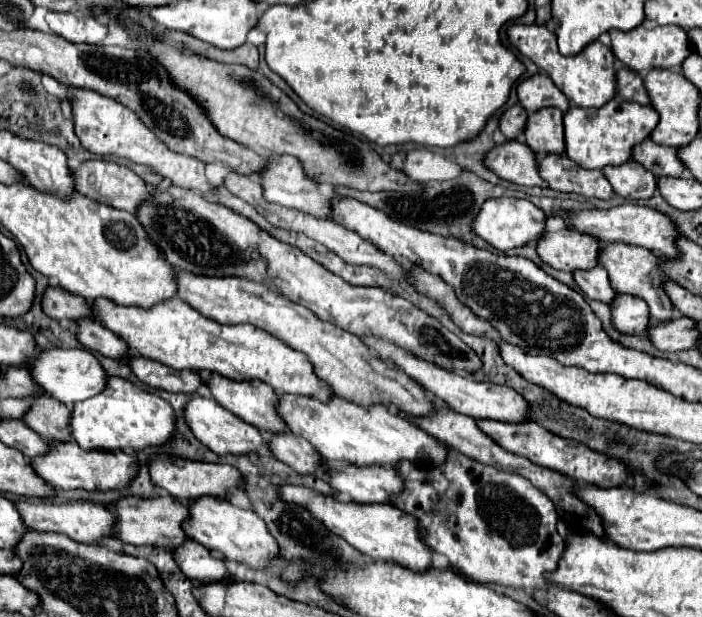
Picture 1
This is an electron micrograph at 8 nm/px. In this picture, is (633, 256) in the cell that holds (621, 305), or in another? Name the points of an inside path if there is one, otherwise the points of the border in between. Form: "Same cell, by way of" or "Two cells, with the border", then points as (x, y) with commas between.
Two cells, with the border (617, 293), (630, 293), (635, 297), (639, 297), (640, 300), (645, 301), (645, 303), (647, 303), (648, 305), (650, 324)

